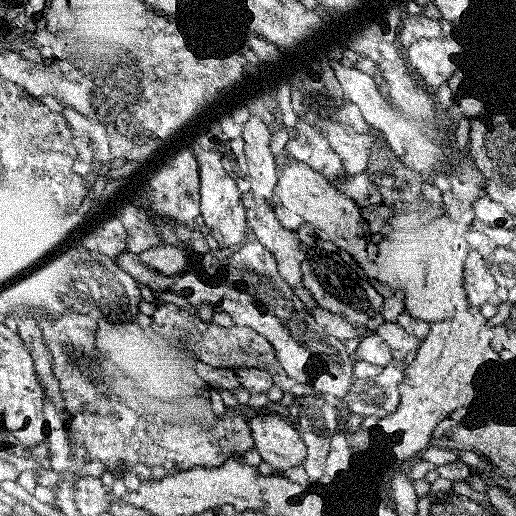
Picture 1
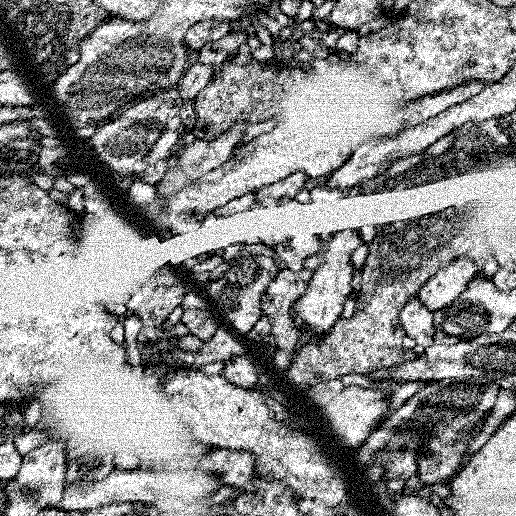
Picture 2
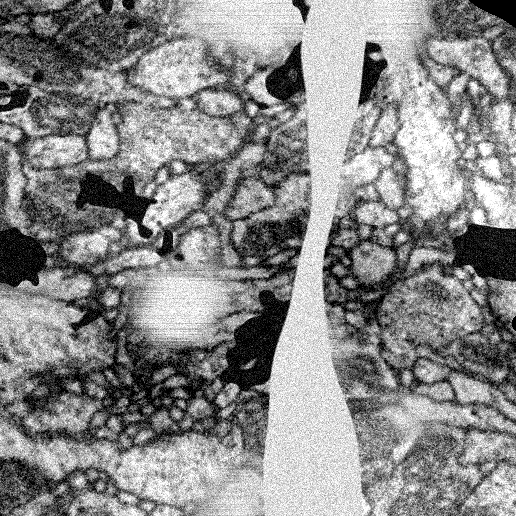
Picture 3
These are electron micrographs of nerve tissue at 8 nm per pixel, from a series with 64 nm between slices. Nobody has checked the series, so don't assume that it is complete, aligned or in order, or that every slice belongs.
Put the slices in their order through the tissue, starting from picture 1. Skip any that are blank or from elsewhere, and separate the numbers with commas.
1, 3, 2

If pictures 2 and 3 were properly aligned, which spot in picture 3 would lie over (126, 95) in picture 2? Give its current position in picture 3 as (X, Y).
(365, 413)

